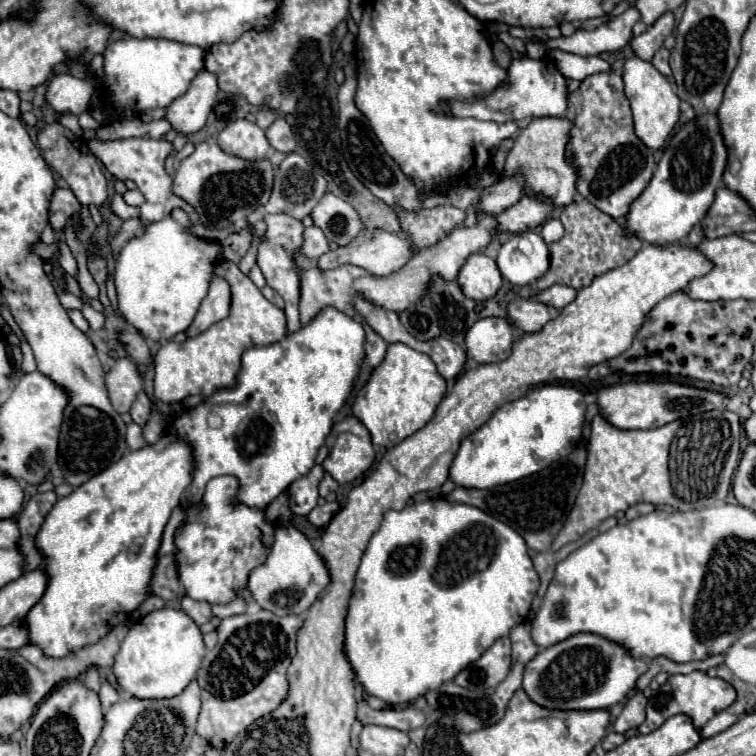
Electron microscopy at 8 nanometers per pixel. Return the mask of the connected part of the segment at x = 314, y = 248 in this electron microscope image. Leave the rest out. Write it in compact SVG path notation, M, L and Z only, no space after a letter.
M310 226L304 230L304 244L300 252L308 258L320 258L324 252L328 252L328 240L318 226Z

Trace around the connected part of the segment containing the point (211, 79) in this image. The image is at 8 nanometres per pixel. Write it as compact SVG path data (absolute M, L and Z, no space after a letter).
M202 70L190 84L188 92L176 98L168 108L164 120L172 124L172 130L178 134L196 134L204 124L214 106L218 92L216 76Z

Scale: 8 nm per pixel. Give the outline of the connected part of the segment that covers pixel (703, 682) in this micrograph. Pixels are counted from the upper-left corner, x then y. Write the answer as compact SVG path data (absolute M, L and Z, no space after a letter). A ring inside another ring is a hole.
M694 670L690 674L672 674L668 676L666 684L660 686L660 690L654 692L654 696L648 702L648 716L640 724L640 734L650 734L654 728L662 726L662 722L674 714L688 714L696 728L702 728L714 714L726 710L736 700L736 690L732 684L728 684L722 678L712 678L706 672Z

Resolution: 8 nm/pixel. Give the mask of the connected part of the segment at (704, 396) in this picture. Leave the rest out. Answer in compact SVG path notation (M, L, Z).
M626 382L604 388L598 394L596 404L600 408L600 414L612 426L620 430L648 430L648 428L660 428L680 418L688 418L690 414L700 414L720 408L724 400L726 398L722 394L674 382Z

